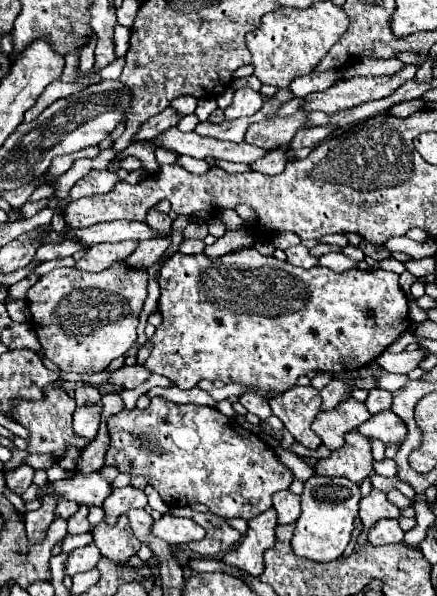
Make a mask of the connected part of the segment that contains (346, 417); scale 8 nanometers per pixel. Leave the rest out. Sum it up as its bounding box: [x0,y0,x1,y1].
[313,398,371,450]

